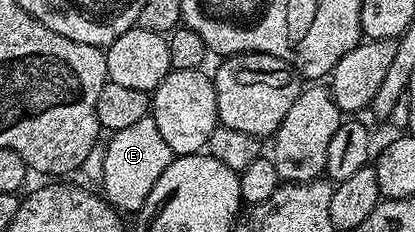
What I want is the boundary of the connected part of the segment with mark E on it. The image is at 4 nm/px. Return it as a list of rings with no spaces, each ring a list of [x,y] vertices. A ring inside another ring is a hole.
[[[150,115],[141,117],[134,125],[114,132],[105,143],[104,181],[102,194],[108,203],[120,213],[138,213],[145,205],[149,193],[153,193],[153,185],[157,185],[157,177],[165,173],[172,161],[169,145],[165,145],[165,137],[161,137],[157,129],[157,121]]]

